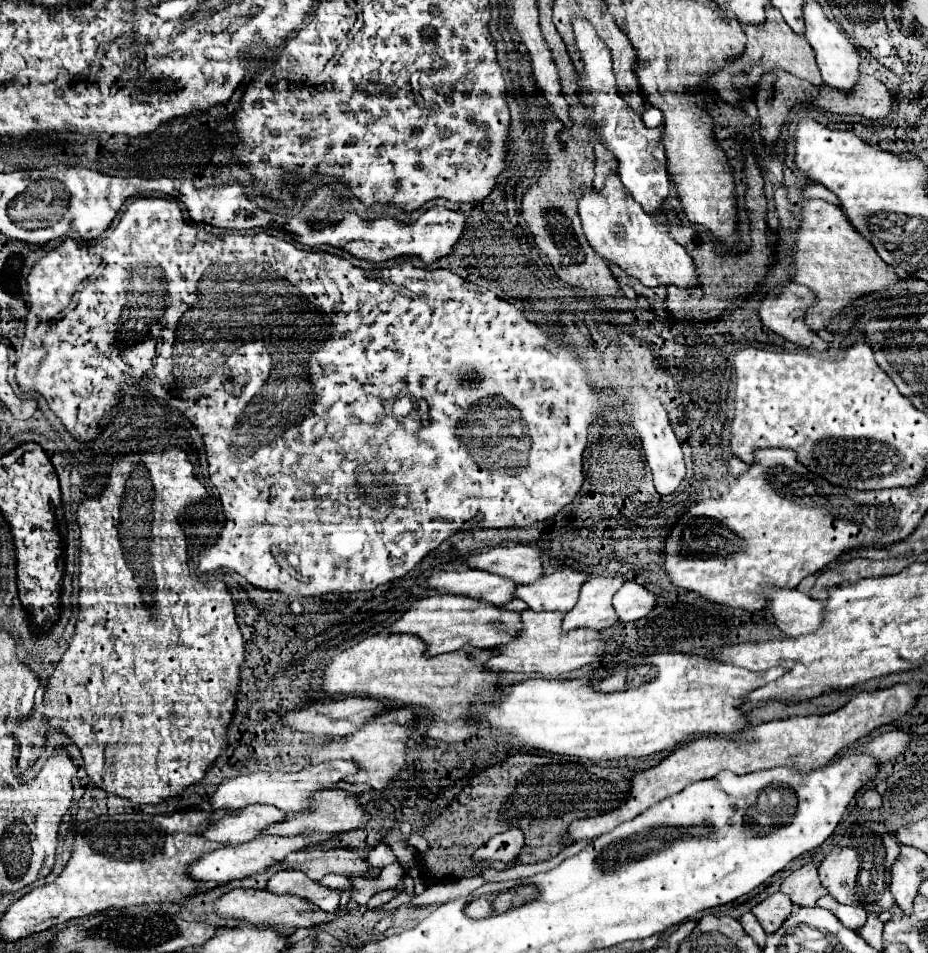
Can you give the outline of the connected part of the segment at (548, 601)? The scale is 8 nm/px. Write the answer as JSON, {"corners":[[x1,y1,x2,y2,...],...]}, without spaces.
{"corners":[[565,568,549,576,543,574,533,584,519,584,515,588,515,598,523,600,535,612,567,612,571,606,577,604,579,588,585,580,589,580,585,574]]}

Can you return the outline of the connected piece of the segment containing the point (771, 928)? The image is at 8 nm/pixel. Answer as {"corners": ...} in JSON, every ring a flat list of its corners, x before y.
{"corners":[[773,894,769,898,765,898,763,902,759,902,751,912,759,918,759,922,763,922,765,932,775,932,775,928,779,928,779,924,783,924,783,920,791,914,791,900,787,894]]}

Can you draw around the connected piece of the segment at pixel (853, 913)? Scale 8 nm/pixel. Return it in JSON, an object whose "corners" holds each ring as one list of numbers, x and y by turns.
{"corners":[[825,894,823,898,819,898,817,906,829,910,831,914,835,914,841,920,841,924,847,926,847,928,851,928,851,930,861,928,861,924,865,924,865,920,867,920,867,912,861,906,841,904,833,896,829,896,829,894]]}

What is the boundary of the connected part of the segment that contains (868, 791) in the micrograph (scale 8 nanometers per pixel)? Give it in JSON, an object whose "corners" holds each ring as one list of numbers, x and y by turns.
{"corners":[[865,788,857,796,857,804,861,808,879,808,881,806,881,794,875,788]]}

